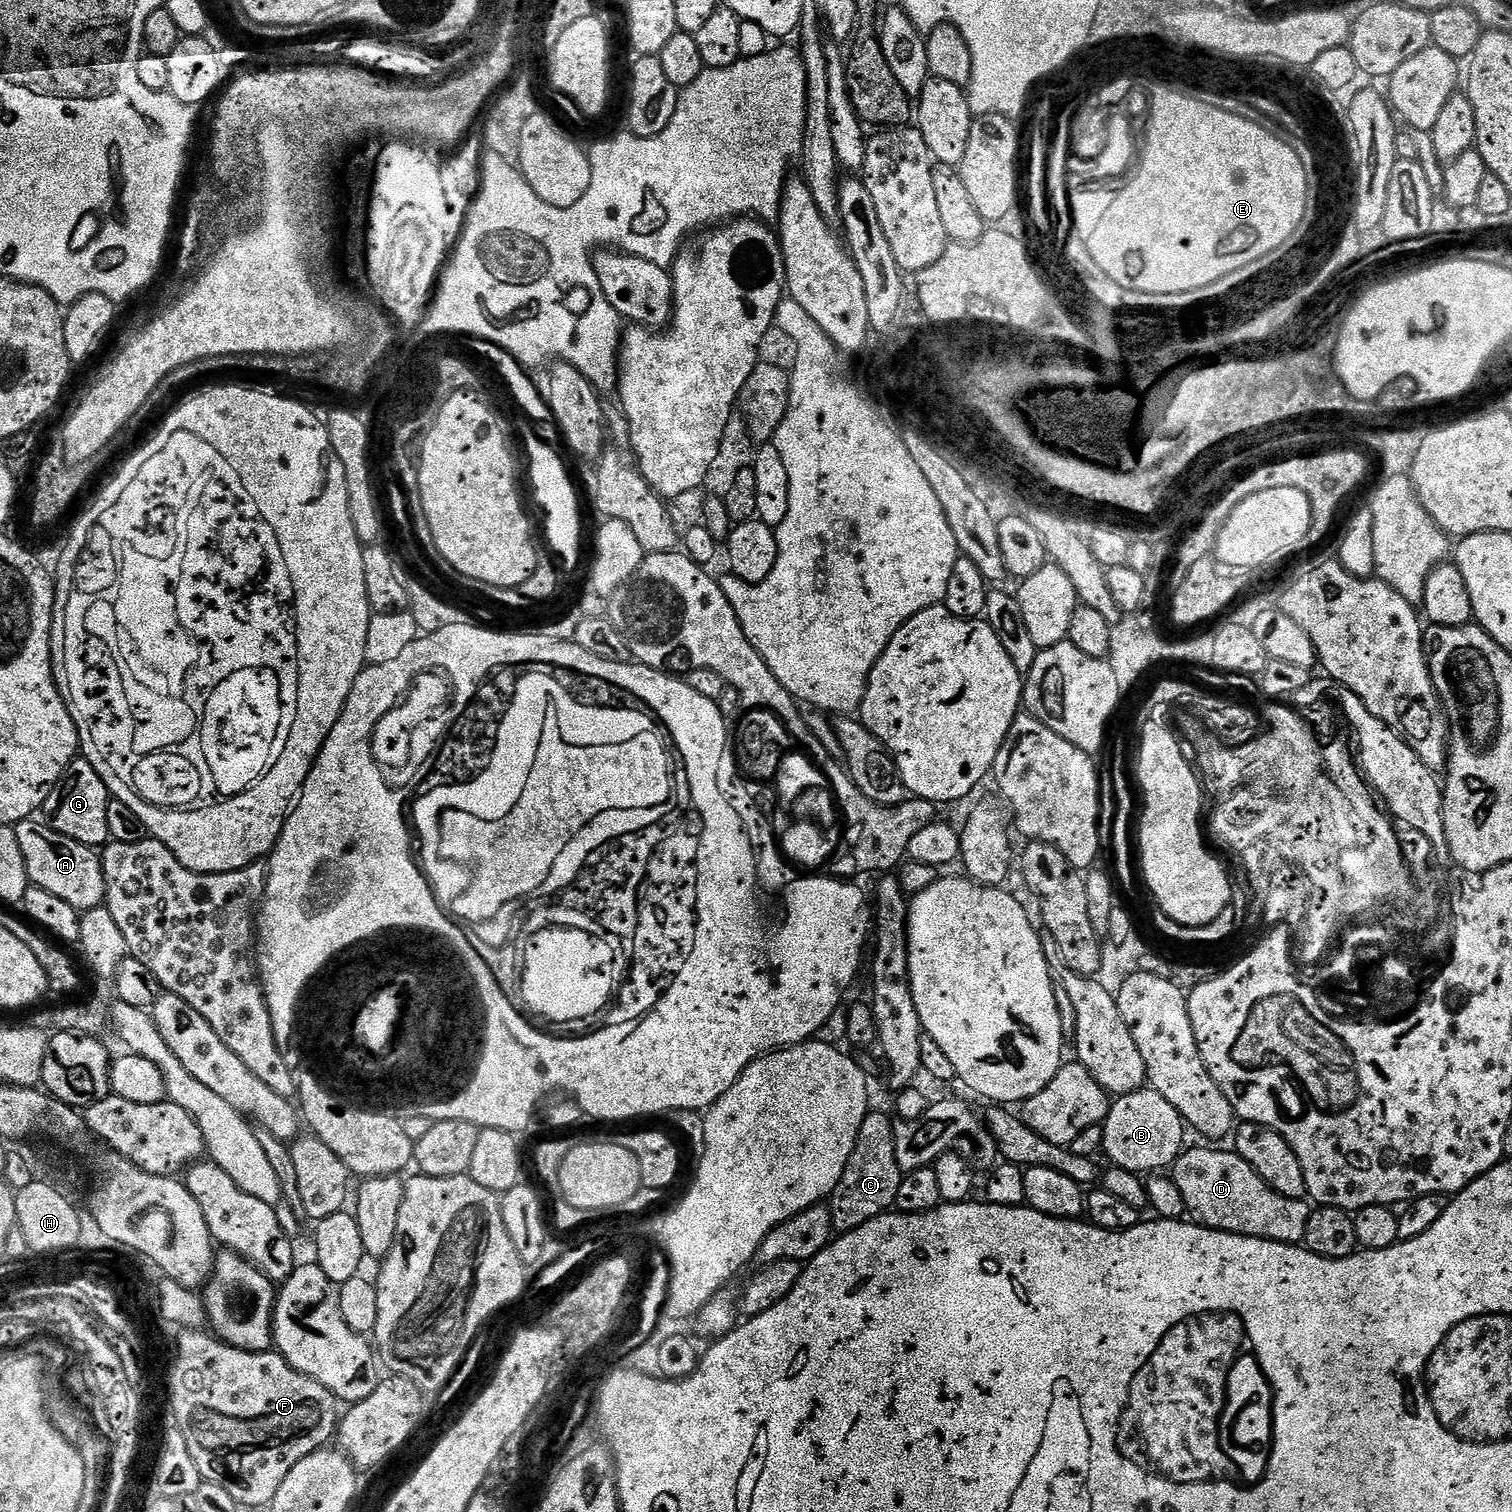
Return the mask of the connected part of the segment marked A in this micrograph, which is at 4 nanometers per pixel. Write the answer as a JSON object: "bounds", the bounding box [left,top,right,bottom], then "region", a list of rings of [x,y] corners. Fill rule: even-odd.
{"bounds":[15,818,106,914],"region":[[[29,818],[15,825],[29,881],[37,888],[50,890],[54,898],[70,902],[70,906],[74,906],[81,914],[101,907],[105,903],[106,882],[97,849],[88,848],[82,842],[74,842],[74,838],[66,838],[66,834],[58,834],[51,823],[39,824],[38,821]]]}

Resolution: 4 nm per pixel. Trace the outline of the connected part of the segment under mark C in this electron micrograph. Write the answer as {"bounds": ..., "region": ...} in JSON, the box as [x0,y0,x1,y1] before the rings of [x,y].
{"bounds":[826,1111,904,1233],"region":[[[869,1111],[862,1122],[862,1130],[858,1130],[850,1162],[846,1162],[846,1170],[842,1170],[842,1178],[838,1178],[838,1186],[834,1186],[826,1204],[832,1215],[833,1233],[849,1232],[895,1209],[898,1186],[902,1186],[904,1173],[898,1166],[894,1150],[894,1120],[889,1116],[884,1112]]]}

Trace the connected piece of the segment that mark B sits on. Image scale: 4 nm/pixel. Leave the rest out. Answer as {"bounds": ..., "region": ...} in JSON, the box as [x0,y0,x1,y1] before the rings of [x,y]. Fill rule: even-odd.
{"bounds":[1102,1086,1185,1174],"region":[[[1150,1086],[1139,1088],[1134,1094],[1115,1097],[1102,1127],[1103,1155],[1108,1155],[1115,1167],[1137,1174],[1156,1174],[1161,1170],[1171,1169],[1185,1147],[1184,1120],[1178,1110],[1174,1110],[1174,1106],[1170,1106],[1170,1102],[1166,1102],[1166,1098],[1162,1098],[1162,1094],[1158,1094]]]}

